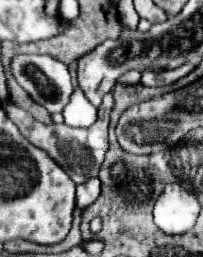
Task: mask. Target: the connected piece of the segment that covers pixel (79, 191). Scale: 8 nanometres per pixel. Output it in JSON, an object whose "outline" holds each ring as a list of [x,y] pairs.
{"outline":[[[98,177],[89,178],[85,183],[76,186],[76,203],[80,209],[92,205],[101,192],[101,182]]]}

